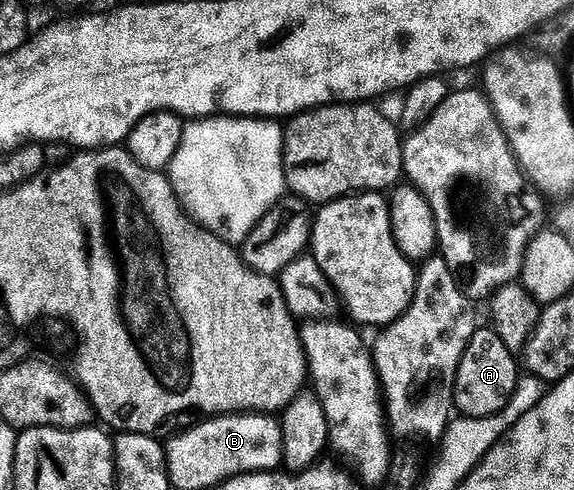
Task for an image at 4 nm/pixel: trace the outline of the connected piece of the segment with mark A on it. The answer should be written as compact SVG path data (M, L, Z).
M484 326L476 329L465 354L454 386L454 409L462 416L488 417L497 413L508 404L516 390L516 383L521 375L521 368L505 342L498 338L494 329Z

